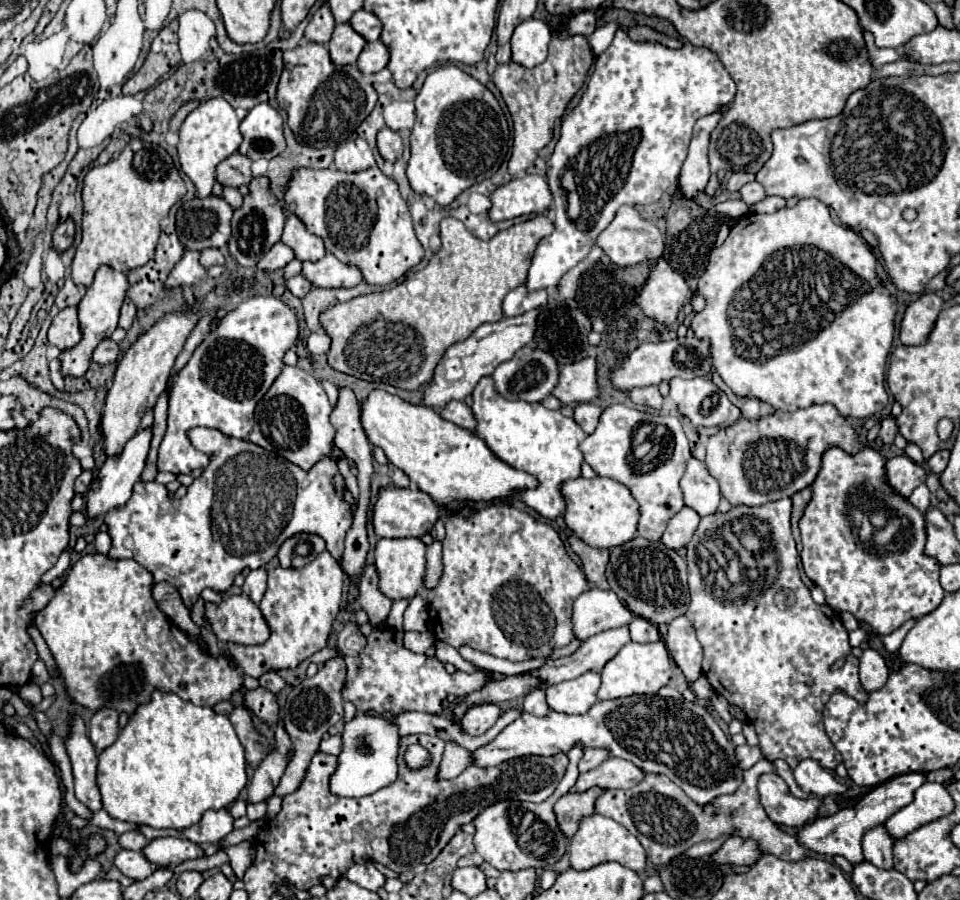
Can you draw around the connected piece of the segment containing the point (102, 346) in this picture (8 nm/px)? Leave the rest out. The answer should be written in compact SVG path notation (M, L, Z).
M106 338L106 340L102 340L102 342L94 348L92 360L98 362L98 364L110 364L110 362L116 360L116 356L118 356L118 344L116 344L114 340Z

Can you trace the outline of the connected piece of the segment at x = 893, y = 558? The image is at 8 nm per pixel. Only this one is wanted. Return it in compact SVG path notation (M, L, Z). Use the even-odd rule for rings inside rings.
M828 448L822 456L822 468L812 484L812 500L800 518L802 532L802 566L806 576L824 592L826 604L838 612L852 612L858 620L864 620L878 634L892 634L908 620L918 620L932 610L944 598L944 590L938 580L940 564L934 558L924 556L924 516L902 496L886 484L884 458L874 448L864 448L862 452L850 456L840 448ZM854 490L866 490L870 498L886 502L890 514L908 518L908 540L896 552L870 554L864 542L854 540L850 530L850 494Z

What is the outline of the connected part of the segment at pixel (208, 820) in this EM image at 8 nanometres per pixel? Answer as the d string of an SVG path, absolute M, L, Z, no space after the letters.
M208 810L198 824L184 830L184 838L194 844L218 842L232 832L232 822L234 820L228 810Z

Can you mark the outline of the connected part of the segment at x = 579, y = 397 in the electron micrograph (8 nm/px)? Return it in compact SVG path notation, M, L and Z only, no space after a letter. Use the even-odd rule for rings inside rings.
M584 358L560 368L558 386L552 390L552 396L556 396L562 404L580 404L594 400L598 396L596 362L592 358Z

